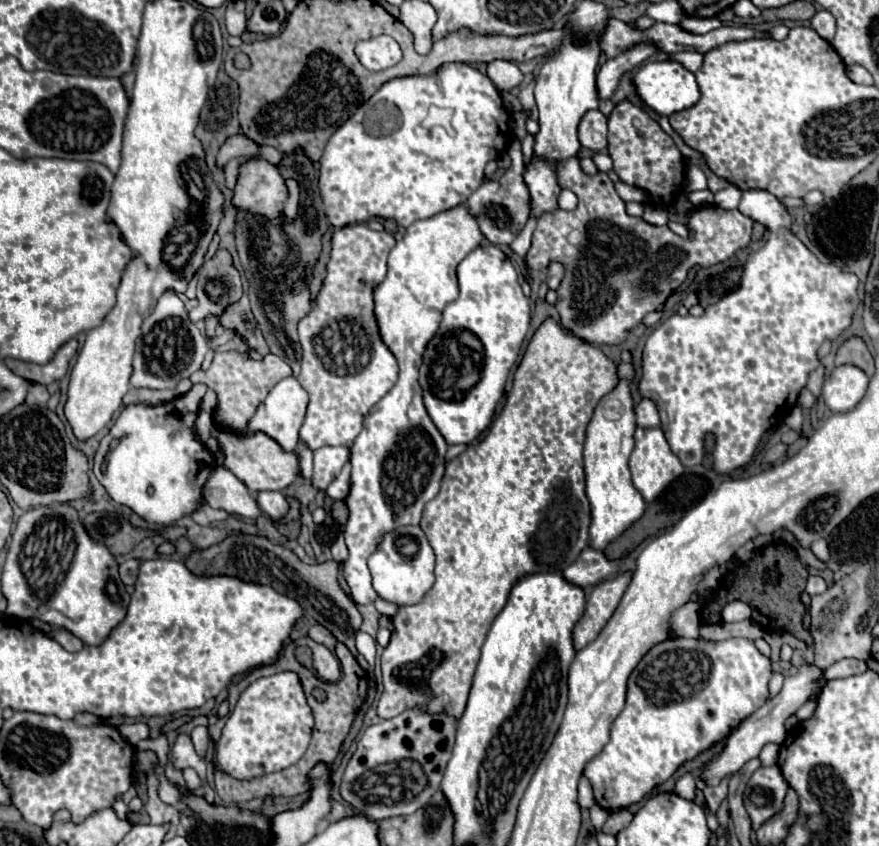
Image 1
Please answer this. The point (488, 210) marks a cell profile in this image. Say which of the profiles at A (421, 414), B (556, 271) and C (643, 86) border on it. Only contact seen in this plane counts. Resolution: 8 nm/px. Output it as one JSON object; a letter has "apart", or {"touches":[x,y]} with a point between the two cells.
{"A":{"touches":[476,220]},"B":"apart","C":"apart"}

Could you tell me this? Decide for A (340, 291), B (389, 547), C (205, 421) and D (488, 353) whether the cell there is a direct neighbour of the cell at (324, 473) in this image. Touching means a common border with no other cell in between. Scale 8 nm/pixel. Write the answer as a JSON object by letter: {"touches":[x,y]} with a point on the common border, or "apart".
{"A":{"touches":[332,445]},"B":"apart","C":"apart","D":"apart"}

